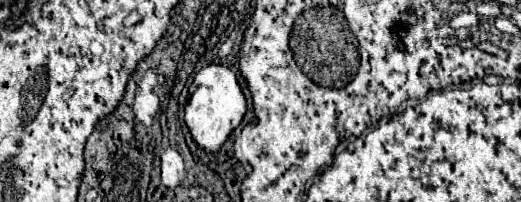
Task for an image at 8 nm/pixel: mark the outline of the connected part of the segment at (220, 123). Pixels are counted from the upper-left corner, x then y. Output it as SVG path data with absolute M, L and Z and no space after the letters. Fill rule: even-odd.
M218 63L206 65L192 81L194 89L190 91L186 109L184 109L184 121L188 125L188 131L192 139L208 153L216 153L228 135L242 123L242 117L246 113L246 97L240 91L240 85L236 81L236 75Z

